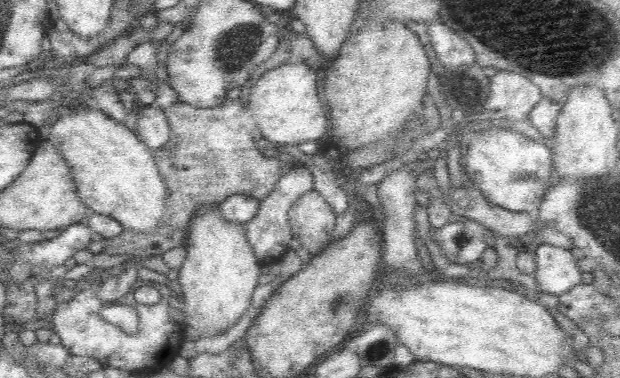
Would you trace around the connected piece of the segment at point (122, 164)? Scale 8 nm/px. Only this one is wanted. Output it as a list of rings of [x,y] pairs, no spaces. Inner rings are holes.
[[[74,107],[63,108],[57,121],[52,125],[45,138],[57,149],[70,167],[79,199],[91,207],[95,214],[108,215],[119,221],[123,229],[137,232],[154,230],[165,209],[166,187],[158,172],[152,151],[137,137],[136,132],[127,128],[103,110],[97,108]]]

